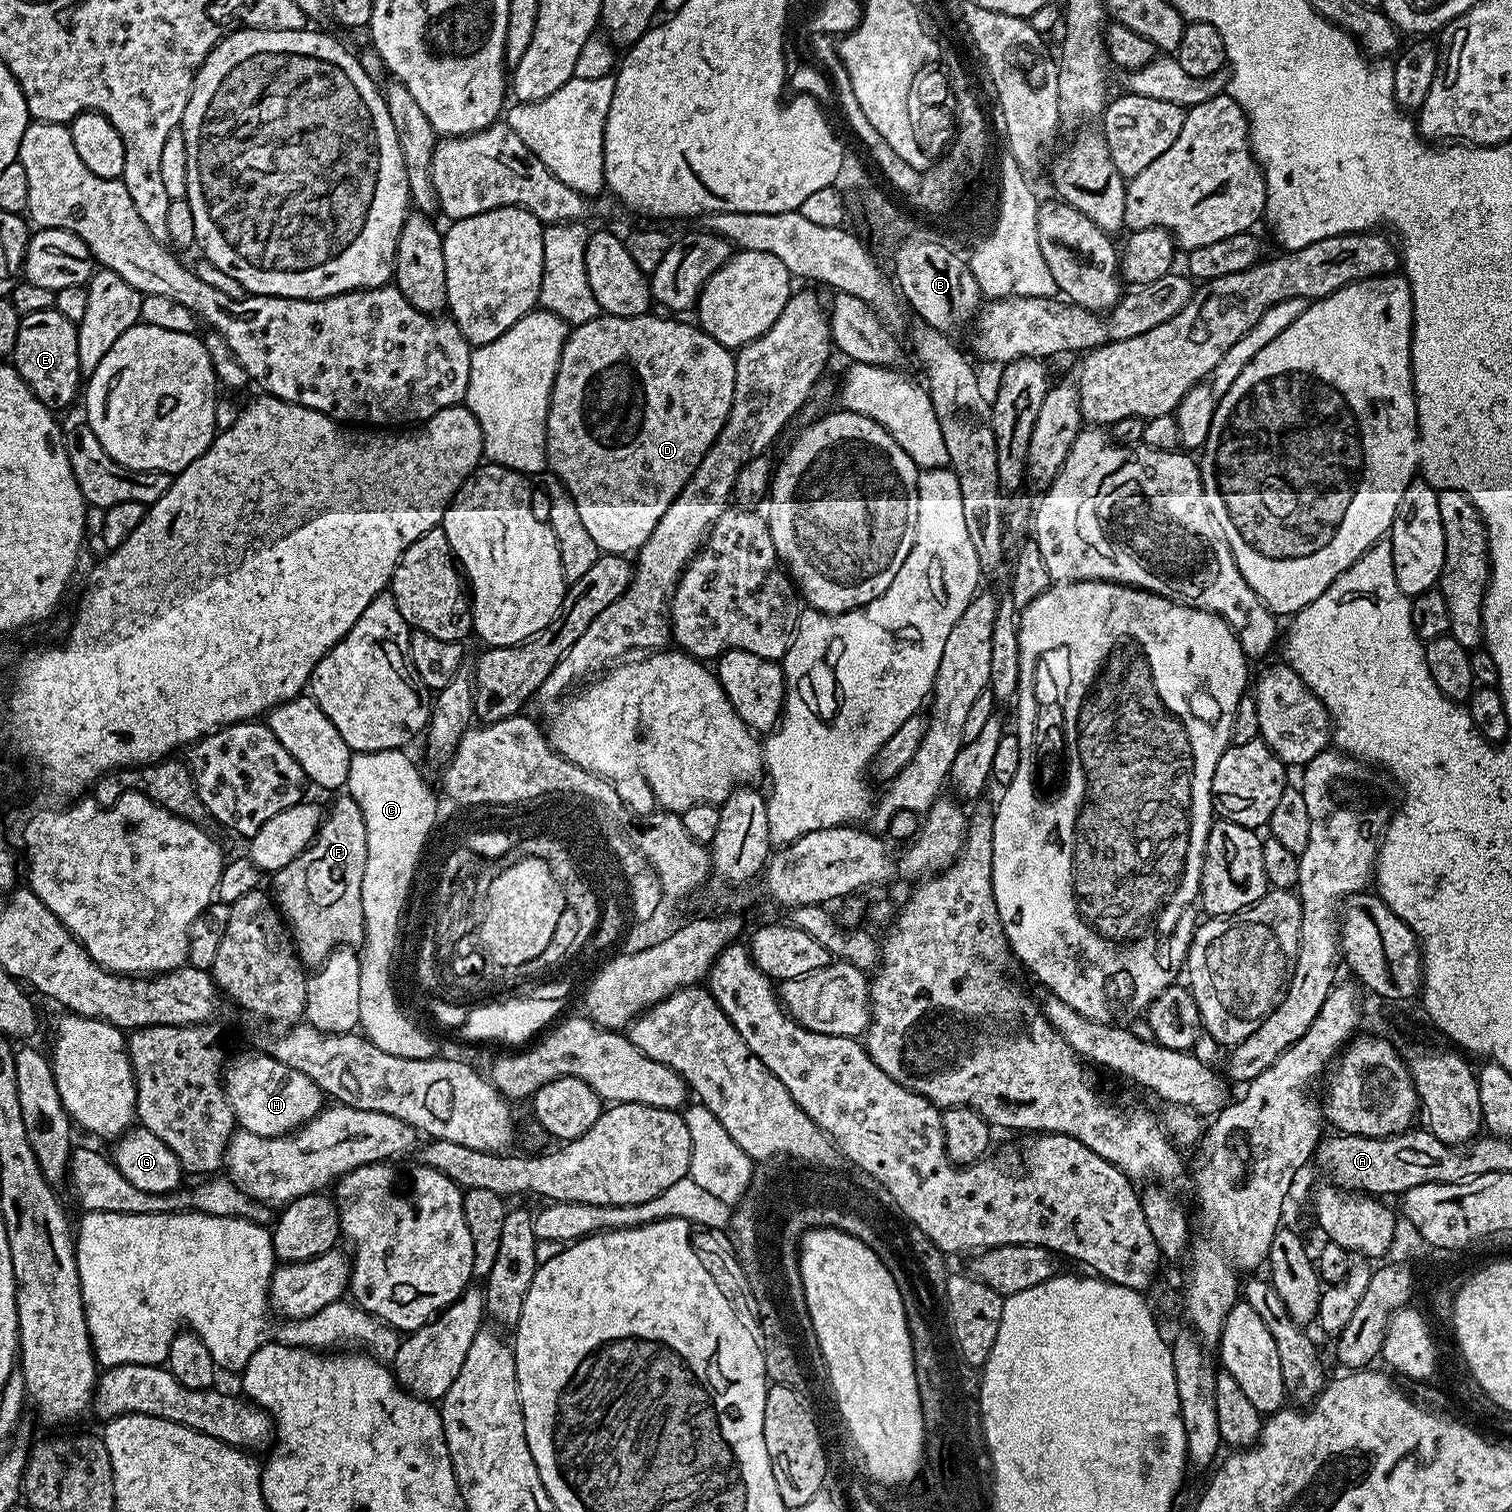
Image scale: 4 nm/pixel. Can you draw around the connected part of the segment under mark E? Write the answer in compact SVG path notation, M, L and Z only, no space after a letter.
M55 308L38 310L38 314L20 317L18 342L14 342L10 363L22 382L26 382L35 396L53 410L66 407L82 392L76 330L77 325L72 324L70 318L62 318L62 314L58 314Z

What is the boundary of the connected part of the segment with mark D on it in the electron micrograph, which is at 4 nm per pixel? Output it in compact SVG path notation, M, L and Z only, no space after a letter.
M601 314L595 316L590 322L575 325L569 331L566 342L562 346L562 354L558 362L558 370L554 378L554 386L552 387L552 397L548 403L548 463L547 467L554 473L560 481L566 486L566 490L570 494L570 498L574 498L574 506L578 506L578 515L581 516L582 522L586 525L586 530L590 534L590 538L594 538L594 542L600 547L601 553L611 554L614 556L628 556L629 554L639 553L640 547L646 542L646 538L650 538L650 534L654 534L654 526L658 526L658 518L662 518L662 514L666 514L666 510L670 510L670 502L674 502L674 498L678 498L678 494L686 486L686 482L690 482L690 478L694 474L694 470L698 470L698 466L702 462L702 458L706 458L706 454L710 450L710 446L718 438L718 434L724 429L726 418L732 409L734 402L734 370L736 369L736 358L733 349L722 346L710 334L706 334L704 329L695 323L683 324L683 319L668 318L672 320L663 320L660 316L652 316L653 314L645 314L643 316L610 316Z

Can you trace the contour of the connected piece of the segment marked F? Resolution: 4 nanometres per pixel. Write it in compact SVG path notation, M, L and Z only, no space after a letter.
M337 795L332 809L326 815L308 848L302 850L292 862L282 866L271 877L271 895L284 917L285 925L296 945L296 954L305 966L319 966L335 948L360 946L364 942L364 915L362 914L362 874L366 874L366 822L355 798Z

